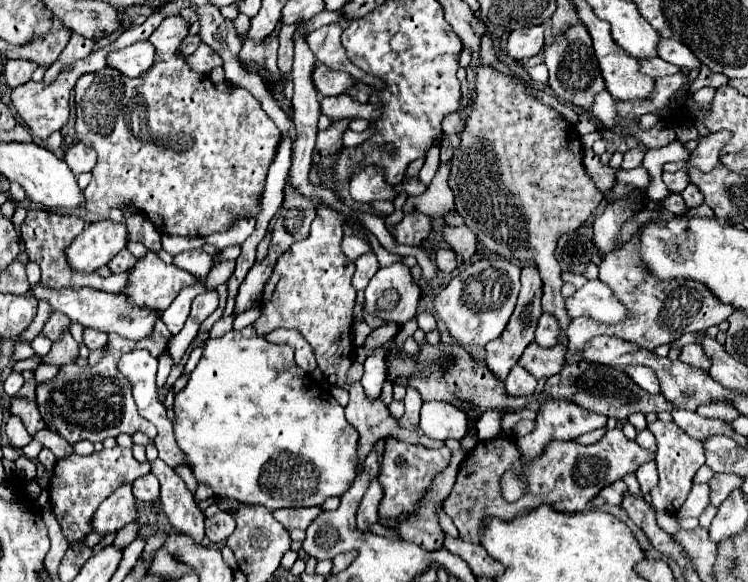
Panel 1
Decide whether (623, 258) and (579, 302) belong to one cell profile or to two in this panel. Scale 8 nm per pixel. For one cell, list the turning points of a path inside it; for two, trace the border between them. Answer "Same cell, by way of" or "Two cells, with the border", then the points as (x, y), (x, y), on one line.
Two cells, with the border (627, 311), (623, 303), (620, 303), (614, 297), (614, 292), (598, 278)

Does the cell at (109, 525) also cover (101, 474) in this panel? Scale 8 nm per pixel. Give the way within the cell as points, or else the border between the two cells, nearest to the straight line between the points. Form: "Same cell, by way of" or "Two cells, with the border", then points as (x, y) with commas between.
Two cells, with the border (93, 530), (92, 519), (100, 503), (105, 501), (124, 483), (132, 484)

